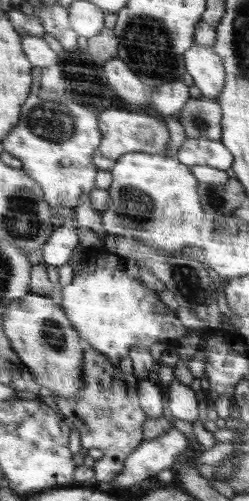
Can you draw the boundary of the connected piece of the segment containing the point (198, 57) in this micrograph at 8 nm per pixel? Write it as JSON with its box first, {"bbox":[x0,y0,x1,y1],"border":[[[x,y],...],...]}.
{"bbox":[186,45,226,99],"border":[[[194,45],[186,53],[186,71],[192,75],[194,84],[200,89],[204,98],[219,99],[226,83],[226,67],[223,65],[223,58],[215,53],[210,47]]]}

